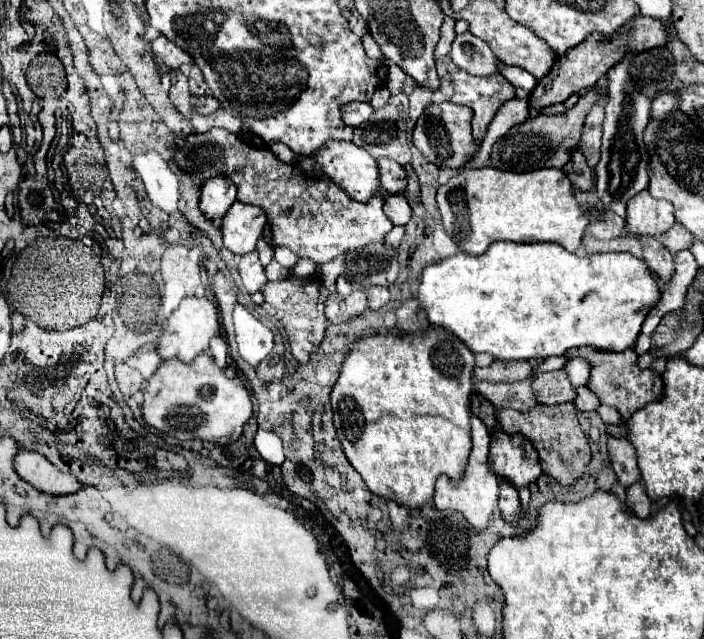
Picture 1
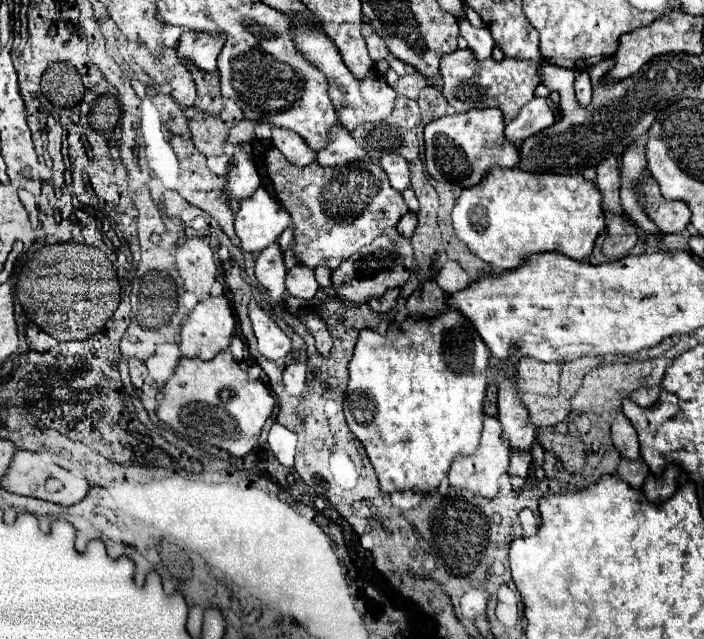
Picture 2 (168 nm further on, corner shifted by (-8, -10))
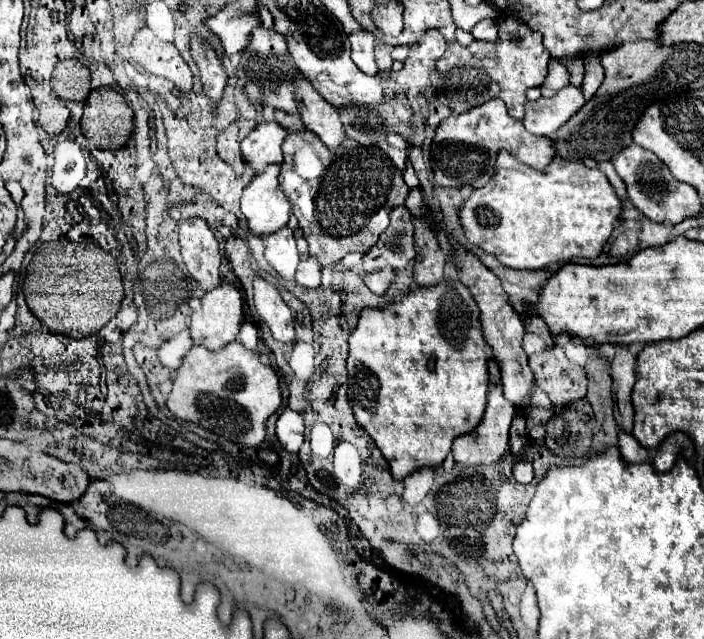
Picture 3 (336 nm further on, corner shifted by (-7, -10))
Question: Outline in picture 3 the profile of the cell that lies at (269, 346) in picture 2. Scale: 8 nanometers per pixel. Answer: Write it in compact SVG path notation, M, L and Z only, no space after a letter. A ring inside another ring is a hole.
M255 276L255 308L271 328L275 340L285 344L295 340L295 316L291 308L285 304L279 290L261 276Z

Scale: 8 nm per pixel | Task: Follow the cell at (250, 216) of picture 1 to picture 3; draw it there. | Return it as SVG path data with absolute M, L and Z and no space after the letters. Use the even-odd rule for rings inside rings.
M269 164L269 168L255 174L243 190L241 210L253 234L273 234L289 222L291 204L279 188L279 170L279 164Z

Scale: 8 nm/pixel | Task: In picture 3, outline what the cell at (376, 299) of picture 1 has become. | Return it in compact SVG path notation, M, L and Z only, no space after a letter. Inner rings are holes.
M381 268L377 272L367 272L363 276L363 282L379 296L383 296L387 292L391 280L393 280L393 268Z

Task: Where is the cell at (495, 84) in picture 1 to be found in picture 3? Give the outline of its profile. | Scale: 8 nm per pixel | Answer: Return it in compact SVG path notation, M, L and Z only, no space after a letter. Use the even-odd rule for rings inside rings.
M501 16L497 24L499 36L495 42L473 40L469 46L461 46L457 42L449 44L445 56L441 56L441 60L437 62L439 82L435 94L445 106L449 106L457 114L467 112L491 98L501 98L505 100L509 114L521 120L525 114L525 92L543 84L551 56L549 52L545 52L541 34L537 30L531 30L523 20ZM511 32L521 34L521 40L517 44L509 40Z

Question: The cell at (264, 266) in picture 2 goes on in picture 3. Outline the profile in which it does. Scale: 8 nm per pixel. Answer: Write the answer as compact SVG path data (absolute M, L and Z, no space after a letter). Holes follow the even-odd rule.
M285 226L281 228L281 232L273 232L265 238L265 258L283 280L295 278L295 270L301 258L299 258L291 228Z

